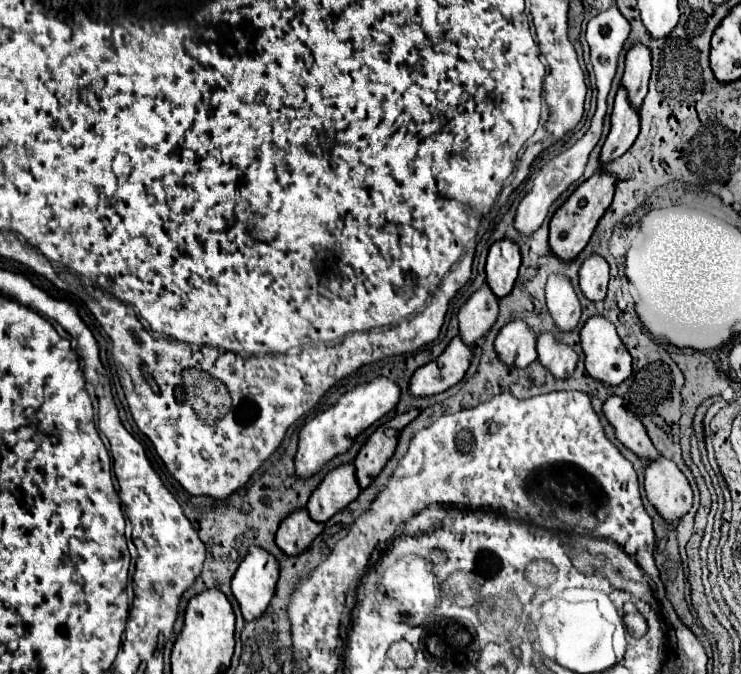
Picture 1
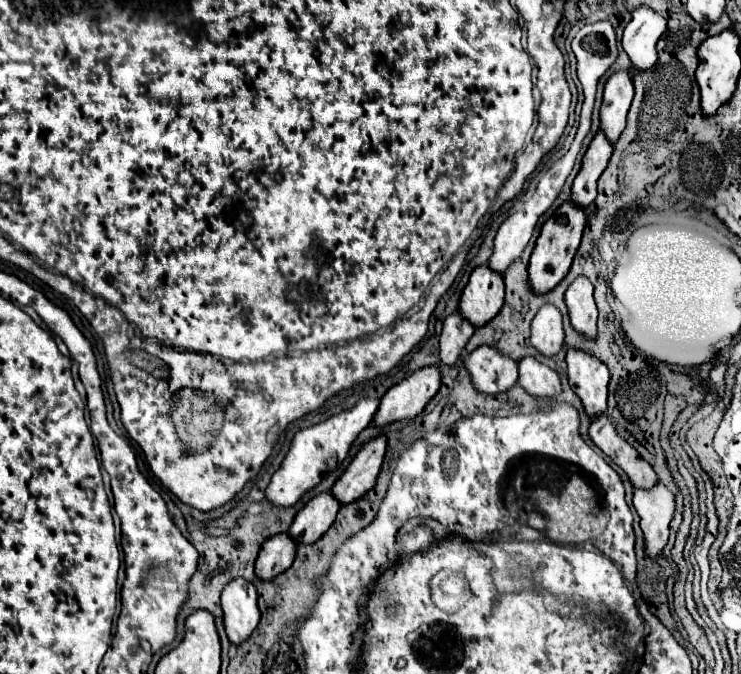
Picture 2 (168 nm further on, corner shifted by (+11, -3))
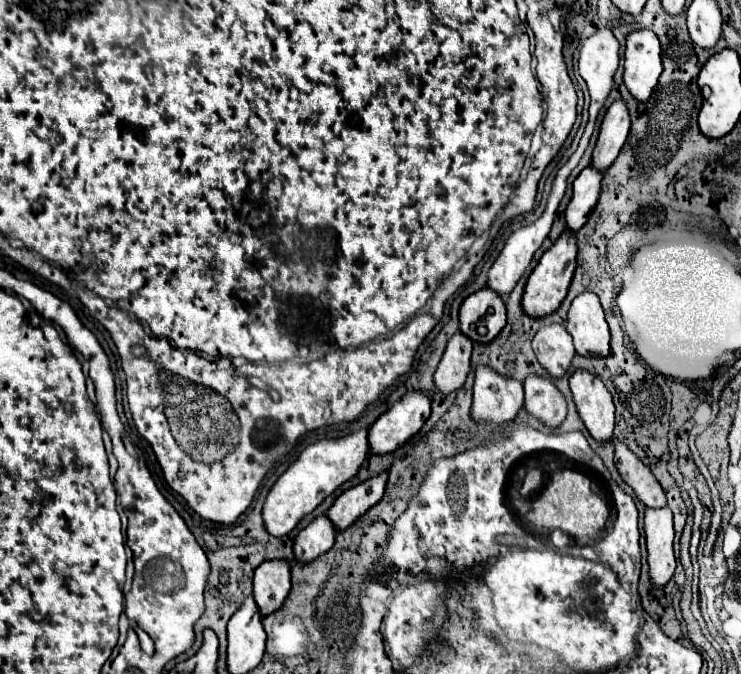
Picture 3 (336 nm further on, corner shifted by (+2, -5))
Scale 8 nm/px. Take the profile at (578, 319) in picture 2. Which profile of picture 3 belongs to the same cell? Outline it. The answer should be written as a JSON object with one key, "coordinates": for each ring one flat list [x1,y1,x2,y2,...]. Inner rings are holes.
{"coordinates":[[585,291,585,293,581,293,581,295,577,295,573,299,571,309,569,309,569,319,567,319,567,331,573,337,577,353,583,355,583,357,591,357,591,349,609,349,611,333,609,333,609,327,607,327,605,313,603,313,603,307,599,303,599,297,595,293]]}

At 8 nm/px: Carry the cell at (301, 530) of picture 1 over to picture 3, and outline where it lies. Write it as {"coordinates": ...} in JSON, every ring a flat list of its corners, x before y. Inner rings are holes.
{"coordinates":[[271,559,255,569,253,597,261,609,261,615,277,611,291,589,291,567,287,559]]}

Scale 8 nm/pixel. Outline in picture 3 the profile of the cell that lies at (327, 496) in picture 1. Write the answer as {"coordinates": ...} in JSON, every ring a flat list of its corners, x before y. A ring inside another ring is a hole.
{"coordinates":[[319,515,315,521,311,521,299,535,295,537,295,557,299,561,313,561,317,555,329,551,335,543,335,527,327,515]]}

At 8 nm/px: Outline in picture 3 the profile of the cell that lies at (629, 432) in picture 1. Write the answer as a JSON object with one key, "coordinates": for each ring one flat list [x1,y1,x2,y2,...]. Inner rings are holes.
{"coordinates":[[611,439,611,443,615,447,617,469,623,477,623,481,627,481,633,487,639,501,645,503,647,507,667,505,665,491,659,485,659,481,655,479,655,475,649,471,649,467,629,447,625,447,625,443,621,443,619,439]]}

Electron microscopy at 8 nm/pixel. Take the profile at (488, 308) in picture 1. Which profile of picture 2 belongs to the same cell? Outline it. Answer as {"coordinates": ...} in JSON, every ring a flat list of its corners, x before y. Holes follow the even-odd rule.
{"coordinates":[[452,313,450,317,446,317,440,335,440,363,452,367,460,359,462,349,472,337,472,333,474,327,460,313]]}

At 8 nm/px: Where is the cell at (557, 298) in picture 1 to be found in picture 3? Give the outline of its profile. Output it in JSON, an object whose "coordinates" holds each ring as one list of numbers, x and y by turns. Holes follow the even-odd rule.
{"coordinates":[[559,323,545,325,537,331,537,335,533,337,533,351,539,359,539,363,553,377,561,377,567,371,567,367,575,355,573,339,565,331,565,327]]}

